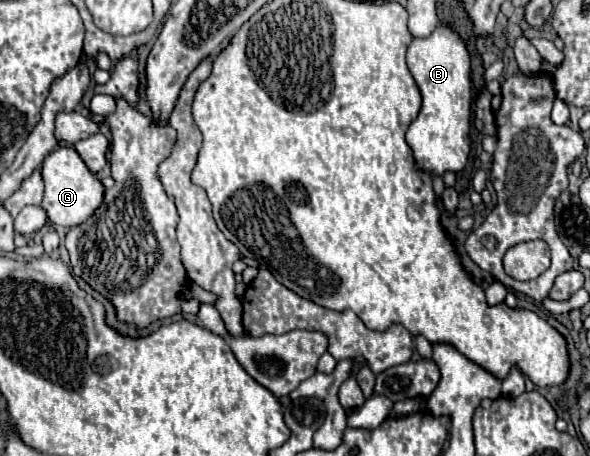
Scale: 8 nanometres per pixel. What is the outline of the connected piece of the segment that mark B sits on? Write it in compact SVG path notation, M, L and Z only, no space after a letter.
M439 24L431 36L413 38L407 66L423 96L421 112L405 136L417 166L431 174L463 170L471 152L471 54L465 40L451 24Z

